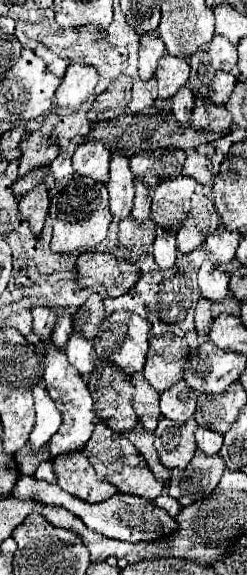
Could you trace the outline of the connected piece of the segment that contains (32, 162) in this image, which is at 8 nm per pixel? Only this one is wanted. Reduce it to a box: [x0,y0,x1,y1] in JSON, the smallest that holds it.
[18,115,60,177]

